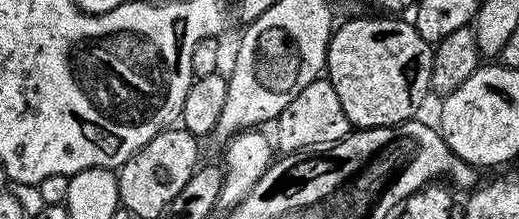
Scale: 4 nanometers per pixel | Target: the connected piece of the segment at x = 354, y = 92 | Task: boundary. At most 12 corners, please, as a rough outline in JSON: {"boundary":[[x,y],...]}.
{"boundary":[[400,16],[352,18],[326,77],[353,127],[415,119],[433,43]]}

